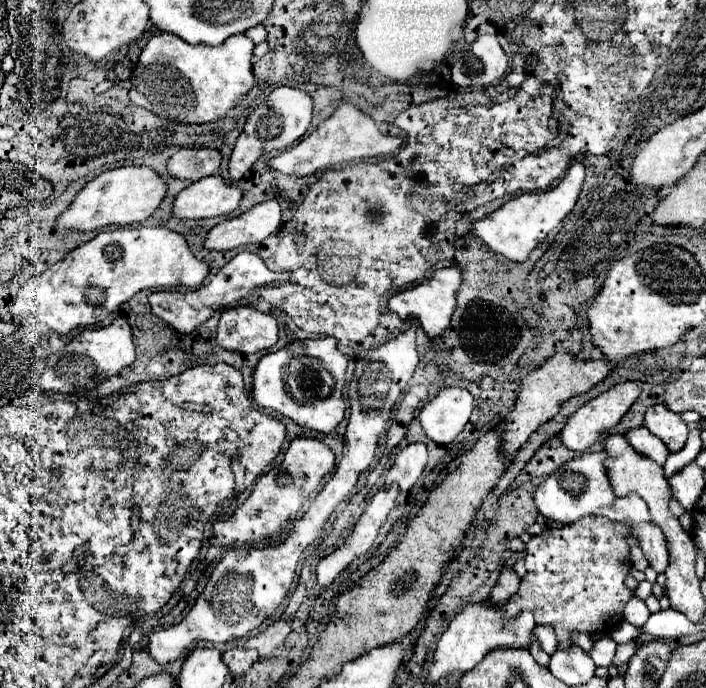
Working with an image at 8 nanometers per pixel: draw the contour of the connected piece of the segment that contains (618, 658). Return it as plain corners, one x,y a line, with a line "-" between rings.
632,640
632,642
628,642
628,644
620,644
620,646
618,646
618,650
616,650
616,656
614,656
612,666
628,664
628,660
634,656
634,652
636,652
636,644
634,644
634,640

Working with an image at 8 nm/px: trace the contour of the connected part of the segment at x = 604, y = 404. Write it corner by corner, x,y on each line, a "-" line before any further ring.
624,382
624,384
616,384
610,390
602,392
600,396
592,398
590,402
586,402
582,408
578,408
566,422
564,430
560,432
560,440
570,448
570,450
578,450
578,452
586,452
592,444
596,444
600,440
602,434
610,432
620,420
622,416
628,412
628,408
638,400
640,396
640,384
638,382

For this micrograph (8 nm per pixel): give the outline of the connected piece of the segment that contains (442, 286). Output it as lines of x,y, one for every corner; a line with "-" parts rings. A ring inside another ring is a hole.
442,268
442,270
436,270
434,276
420,284
420,286
414,286
414,288
408,288
404,292
398,292
390,298
388,302
388,308
392,312
396,312
402,320
408,320
408,318
416,318
420,322
420,326
424,328
426,336
430,340
436,340
442,336
442,332
450,326
450,320
452,320
452,314
456,310
456,292
462,284
462,278
460,278
460,268

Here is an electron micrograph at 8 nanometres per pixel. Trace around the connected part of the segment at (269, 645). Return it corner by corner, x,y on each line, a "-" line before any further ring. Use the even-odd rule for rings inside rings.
280,620
276,624
268,626
264,632
260,632
256,638
248,640
248,646
256,648
258,654
260,654
260,658
266,658
272,650
276,650
284,642
284,638
288,636
288,632
290,632
290,624
284,622
284,620

